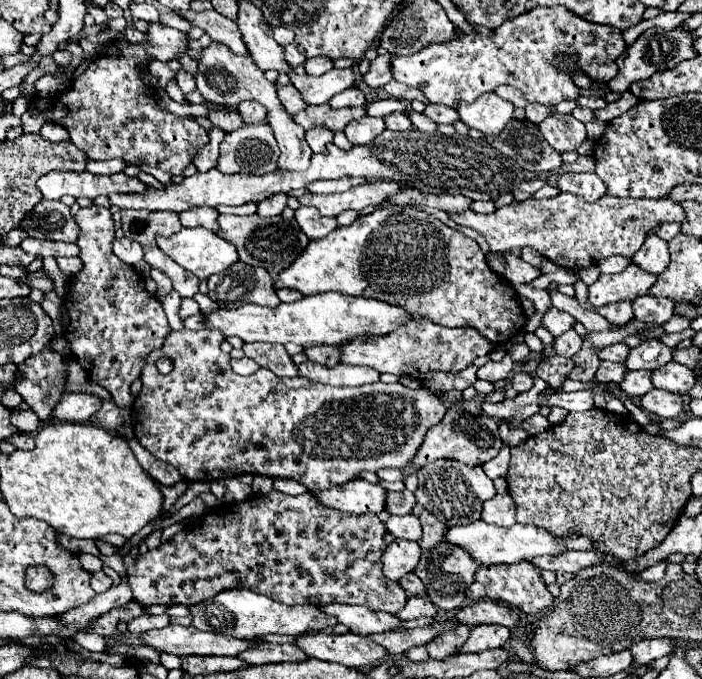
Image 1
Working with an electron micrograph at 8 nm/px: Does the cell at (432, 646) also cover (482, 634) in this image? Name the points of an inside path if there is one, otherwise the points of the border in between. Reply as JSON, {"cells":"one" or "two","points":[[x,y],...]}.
{"cells":"two","points":[[458,652],[458,650],[462,648],[462,646],[464,645],[464,642],[467,641],[468,636],[470,635],[471,627]]}

